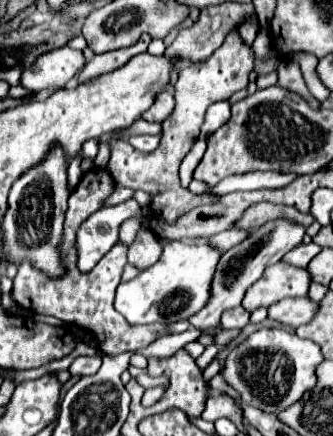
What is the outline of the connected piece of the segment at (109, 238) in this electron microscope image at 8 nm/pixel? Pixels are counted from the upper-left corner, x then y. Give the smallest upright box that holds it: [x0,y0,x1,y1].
[77,199,143,273]

